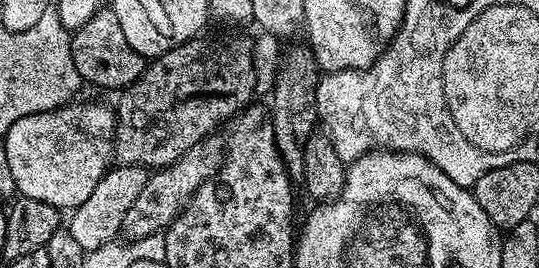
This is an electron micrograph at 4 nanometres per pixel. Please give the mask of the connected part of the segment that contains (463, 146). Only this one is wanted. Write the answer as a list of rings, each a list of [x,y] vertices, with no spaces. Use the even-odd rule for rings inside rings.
[[[405,33],[393,38],[383,54],[378,55],[369,67],[359,71],[331,71],[328,72],[327,79],[329,83],[321,81],[317,84],[317,105],[318,108],[325,109],[329,103],[329,120],[326,123],[324,120],[323,131],[335,145],[335,153],[341,158],[341,162],[346,165],[354,163],[369,151],[410,151],[431,160],[440,171],[447,173],[447,177],[451,177],[451,181],[455,181],[455,185],[472,189],[479,177],[483,177],[483,173],[515,163],[515,153],[480,153],[463,137],[454,112],[453,115],[449,112],[450,100],[441,91],[439,53],[435,55],[431,51],[425,51],[419,55],[419,51],[405,43]]]

